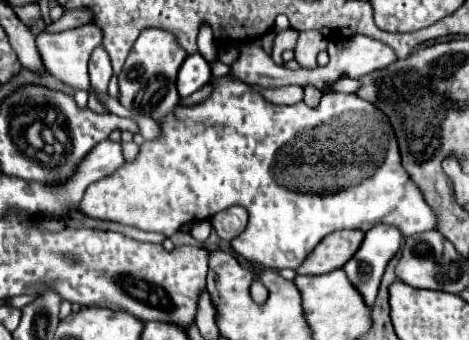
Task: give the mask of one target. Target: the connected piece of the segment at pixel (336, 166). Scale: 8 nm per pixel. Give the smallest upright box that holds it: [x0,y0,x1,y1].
[80,77,436,269]

